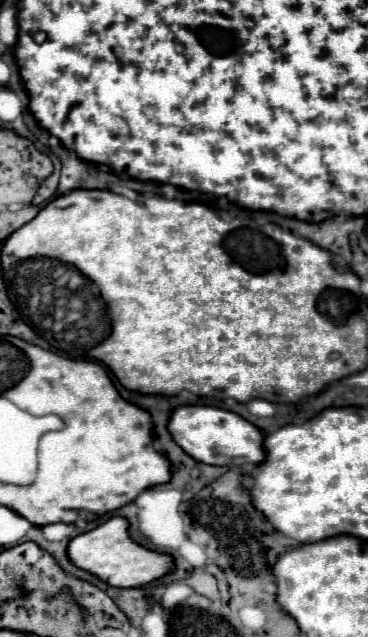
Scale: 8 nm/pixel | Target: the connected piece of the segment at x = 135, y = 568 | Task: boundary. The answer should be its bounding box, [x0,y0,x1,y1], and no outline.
[68,516,176,588]

